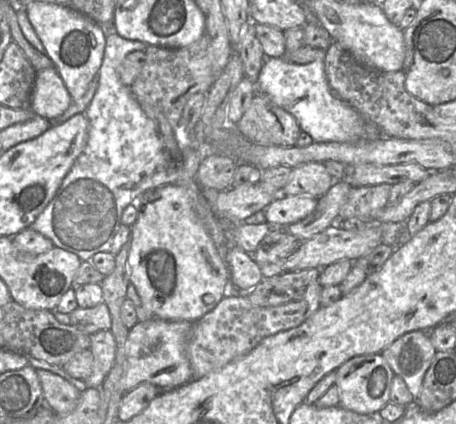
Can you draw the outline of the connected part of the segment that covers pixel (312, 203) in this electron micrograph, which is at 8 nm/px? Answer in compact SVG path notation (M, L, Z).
M278 192L263 212L268 224L286 227L309 216L316 208L318 198L309 194L285 195Z

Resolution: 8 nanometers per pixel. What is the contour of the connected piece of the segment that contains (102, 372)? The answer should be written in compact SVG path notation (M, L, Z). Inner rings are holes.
M100 330L92 334L90 348L94 356L93 371L84 381L88 387L101 389L115 362L116 341L111 330Z

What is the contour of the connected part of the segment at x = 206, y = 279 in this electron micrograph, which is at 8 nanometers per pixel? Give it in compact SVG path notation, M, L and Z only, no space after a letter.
M166 184L139 194L131 204L137 210L137 219L130 226L128 265L130 282L135 286L142 301L139 309L140 320L159 318L170 321L197 321L226 297L226 291L232 285L228 266L198 218L191 196L181 185Z

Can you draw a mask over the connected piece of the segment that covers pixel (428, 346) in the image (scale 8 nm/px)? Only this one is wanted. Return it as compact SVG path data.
M415 330L397 338L381 352L381 355L394 375L404 380L409 392L416 399L435 353L436 349L428 332Z

